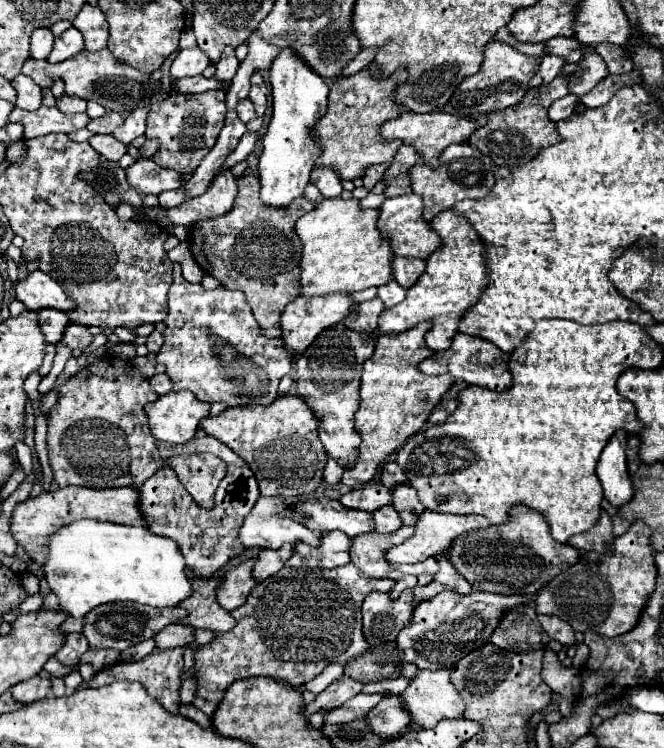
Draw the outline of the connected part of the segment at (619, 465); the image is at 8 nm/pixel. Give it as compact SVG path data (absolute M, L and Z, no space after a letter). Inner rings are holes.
M619 429L609 439L597 463L597 477L603 485L605 499L609 499L613 507L621 507L633 495L633 485L625 461L625 441L627 441L627 433Z

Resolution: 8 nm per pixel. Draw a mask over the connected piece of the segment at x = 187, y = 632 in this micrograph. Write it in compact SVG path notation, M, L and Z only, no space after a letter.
M173 623L163 627L163 631L159 631L159 635L153 637L157 649L169 649L169 647L177 647L177 645L191 645L193 643L193 627L181 625L181 623Z

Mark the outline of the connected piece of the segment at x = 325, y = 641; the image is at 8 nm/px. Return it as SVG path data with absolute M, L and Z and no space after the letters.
M351 563L335 569L319 569L311 571L307 567L291 569L283 567L263 583L259 583L247 597L247 601L233 609L231 615L235 617L237 625L227 633L215 633L213 641L207 645L195 645L195 695L203 697L207 701L219 703L223 699L225 687L231 685L231 681L237 679L249 679L249 677L271 677L275 681L281 681L291 687L305 685L329 663L347 665L349 659L359 657L367 649L367 641L361 633L361 601L371 591L391 591L393 581L391 579L373 579L365 577L361 571L355 571Z

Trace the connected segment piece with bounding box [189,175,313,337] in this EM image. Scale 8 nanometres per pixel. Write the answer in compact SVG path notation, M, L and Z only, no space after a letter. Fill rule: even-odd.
M241 175L237 177L237 199L231 211L225 215L213 217L213 219L201 219L201 227L195 227L189 233L189 249L199 263L199 267L213 277L219 279L219 283L225 289L237 289L247 295L247 303L251 305L257 323L261 325L261 333L267 337L279 337L279 315L283 313L285 305L299 297L299 239L295 235L295 221L313 209L313 203L305 197L299 197L297 203L285 209L275 207L263 207L259 203L259 179L255 175Z

